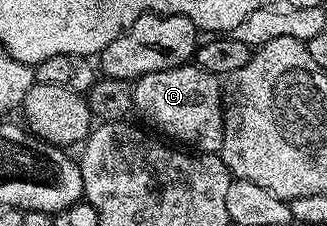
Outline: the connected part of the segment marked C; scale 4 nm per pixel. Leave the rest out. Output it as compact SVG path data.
M194 65L143 75L133 83L133 107L153 126L160 127L168 135L168 140L176 139L171 141L184 148L194 149L199 153L218 153L221 149L223 93L220 76L211 75L205 69Z

